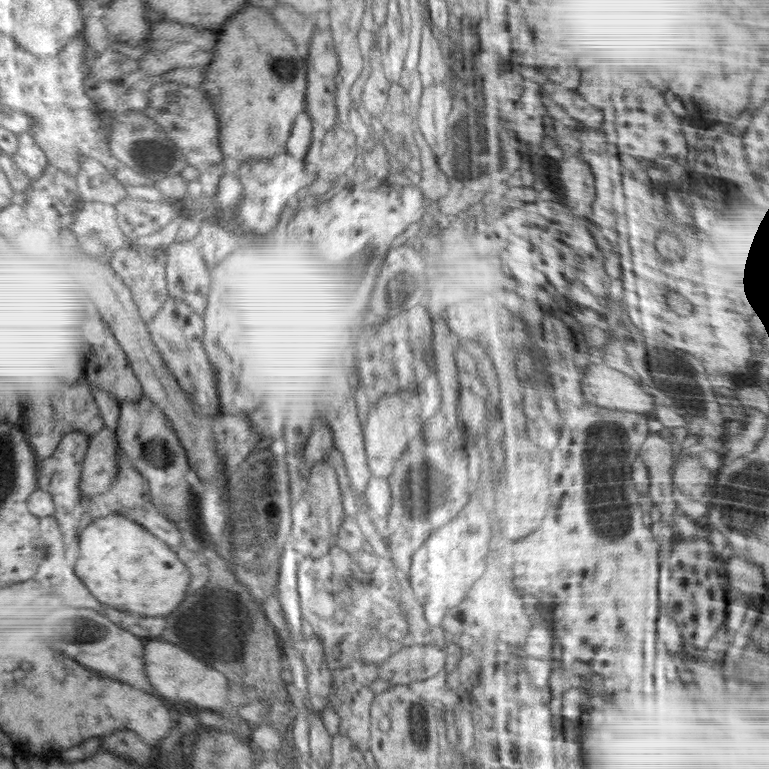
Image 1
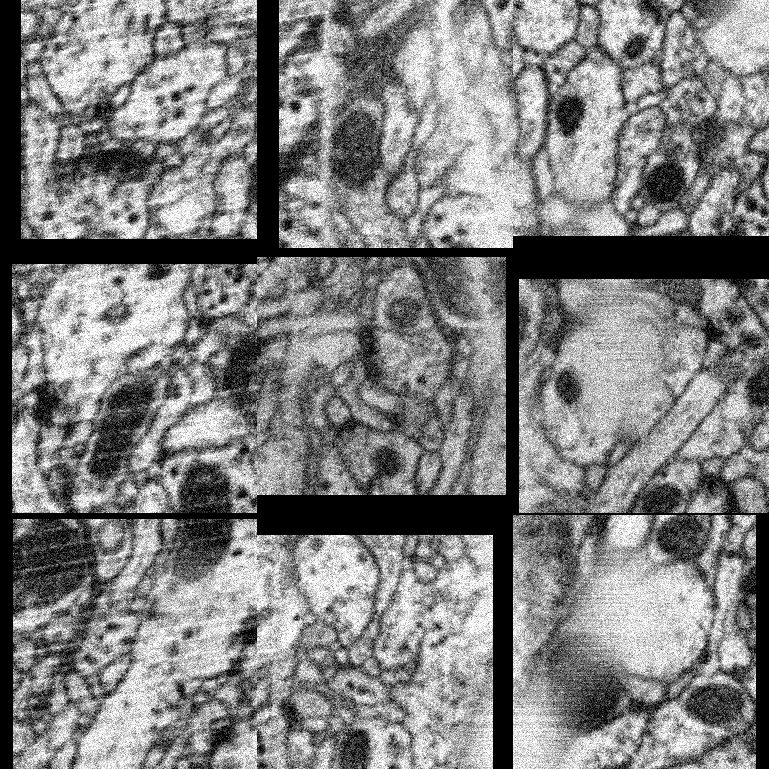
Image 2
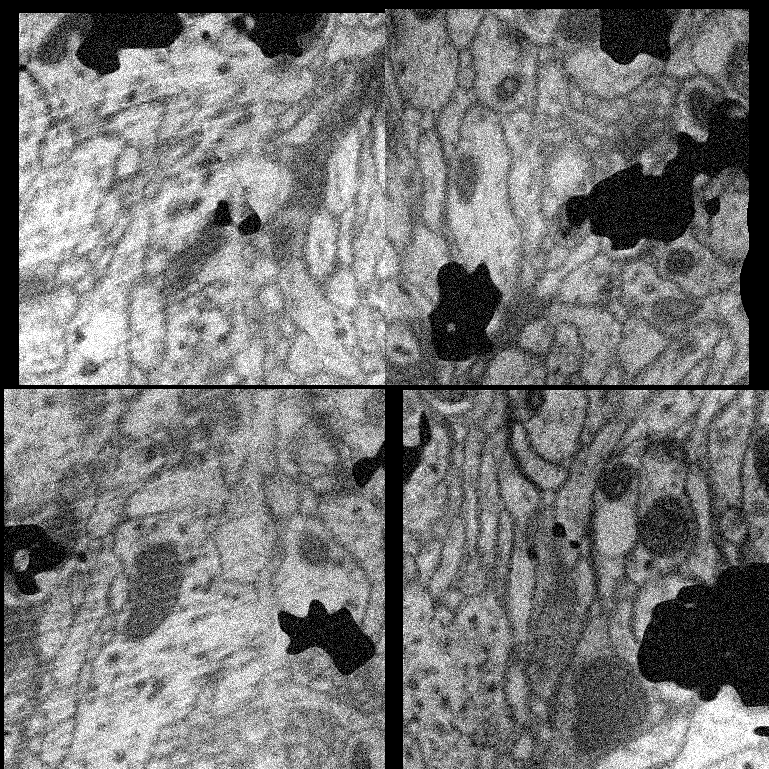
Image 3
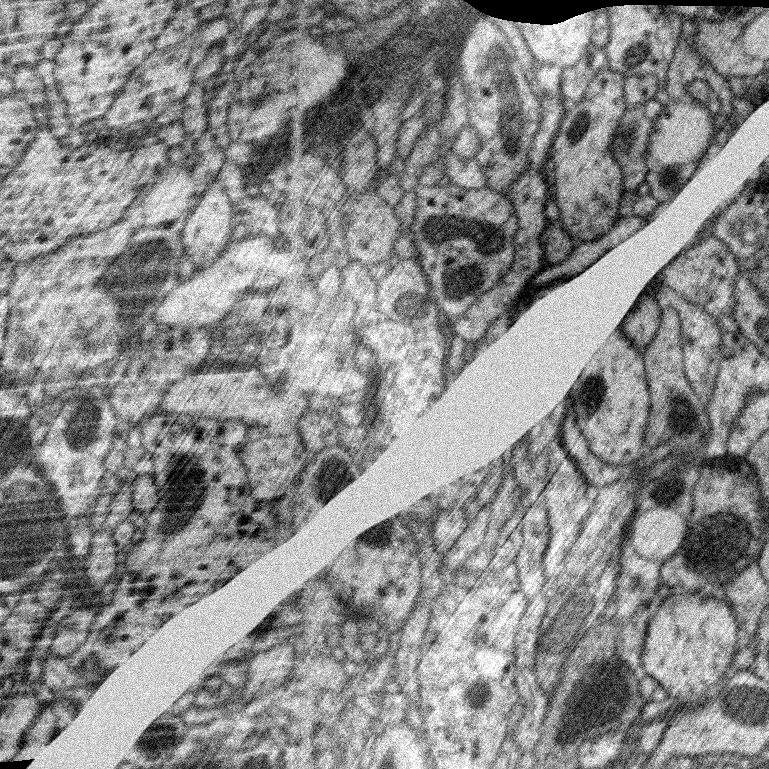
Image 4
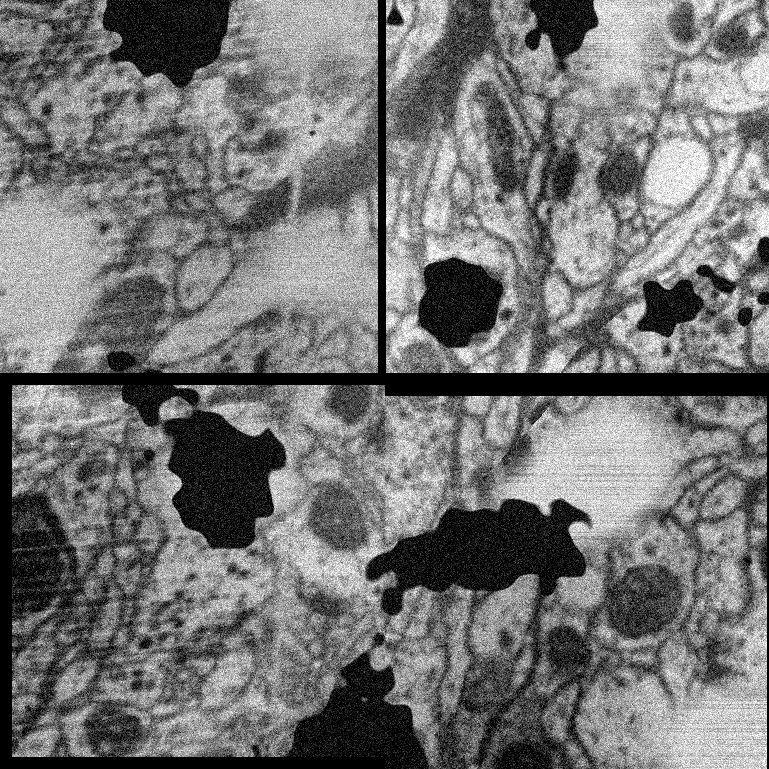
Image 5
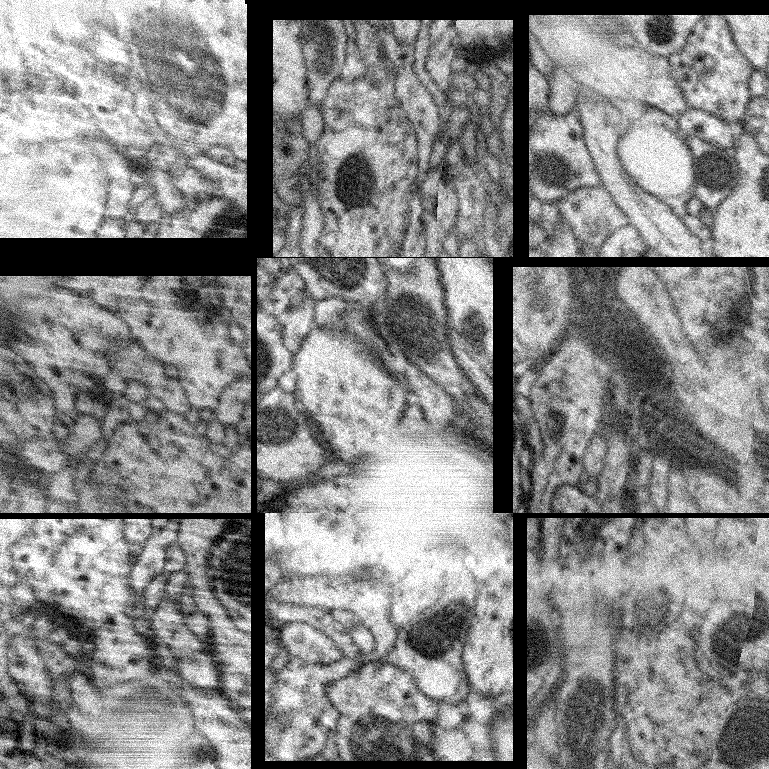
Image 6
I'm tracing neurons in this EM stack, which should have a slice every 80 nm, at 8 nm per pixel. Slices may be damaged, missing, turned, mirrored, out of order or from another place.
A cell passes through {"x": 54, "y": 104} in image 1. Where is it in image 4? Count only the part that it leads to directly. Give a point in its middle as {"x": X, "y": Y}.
{"x": 767, "y": 91}

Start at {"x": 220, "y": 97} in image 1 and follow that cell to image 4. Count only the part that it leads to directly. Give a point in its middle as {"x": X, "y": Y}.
{"x": 588, "y": 185}

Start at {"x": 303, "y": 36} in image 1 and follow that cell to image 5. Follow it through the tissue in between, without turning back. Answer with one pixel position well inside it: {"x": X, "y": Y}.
{"x": 565, "y": 117}

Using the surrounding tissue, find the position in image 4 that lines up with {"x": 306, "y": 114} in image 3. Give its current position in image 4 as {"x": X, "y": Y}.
{"x": 357, "y": 3}

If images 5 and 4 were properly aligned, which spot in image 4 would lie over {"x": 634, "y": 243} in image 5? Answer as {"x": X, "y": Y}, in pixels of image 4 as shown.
{"x": 639, "y": 207}

